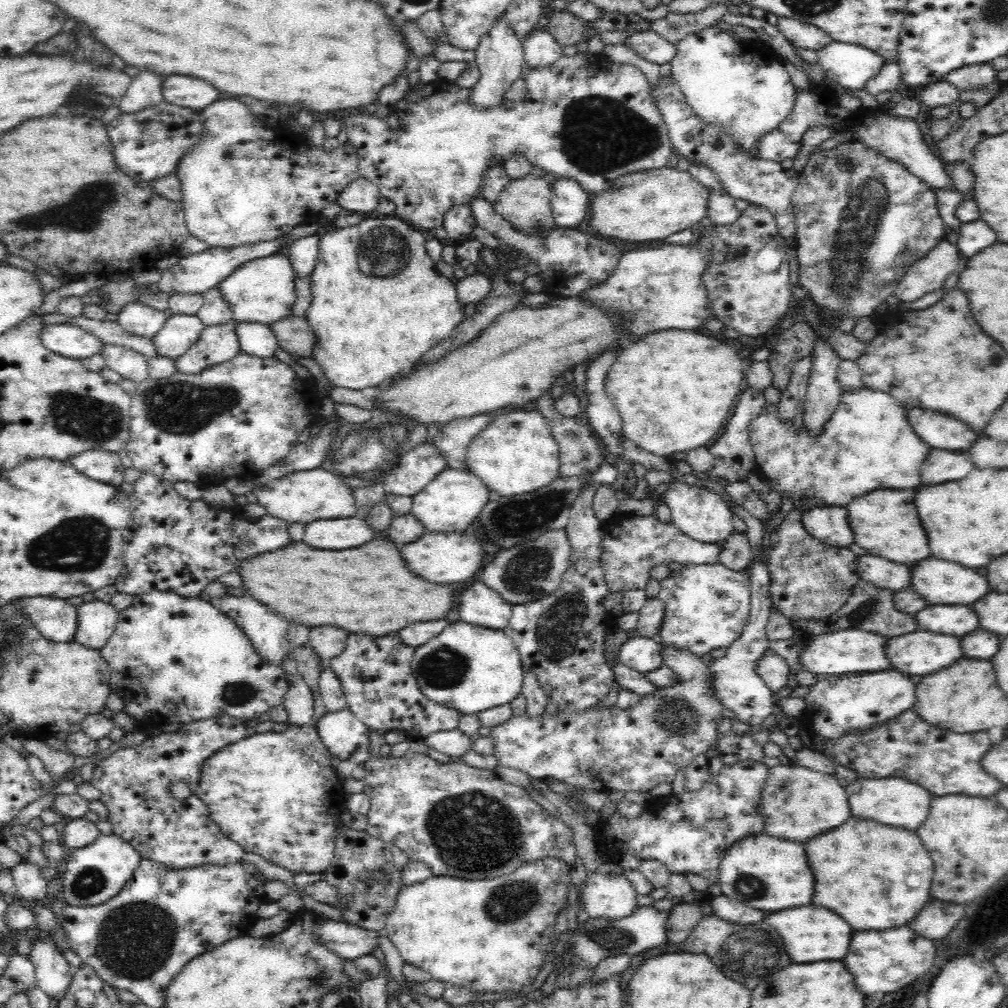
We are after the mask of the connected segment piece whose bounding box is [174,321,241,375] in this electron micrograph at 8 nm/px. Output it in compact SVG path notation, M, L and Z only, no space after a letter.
M228 321L226 324L205 327L198 340L182 356L174 359L176 370L188 375L197 375L208 367L234 358L241 352L234 326L236 326L235 321Z

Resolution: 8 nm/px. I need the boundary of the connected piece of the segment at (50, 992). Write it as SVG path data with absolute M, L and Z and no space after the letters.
M50 938L36 941L30 953L36 974L36 987L50 999L62 1000L72 984L74 971Z

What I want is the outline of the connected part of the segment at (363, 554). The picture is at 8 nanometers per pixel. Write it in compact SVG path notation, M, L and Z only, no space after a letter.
M372 540L360 548L350 548L342 552L318 552L308 544L290 544L286 548L264 552L262 556L252 556L234 564L234 570L242 576L241 584L248 596L254 596L260 604L272 608L278 616L288 622L304 624L304 626L336 626L349 633L366 633L375 637L386 636L404 628L406 624L418 620L438 620L444 618L454 606L454 590L450 586L430 584L418 576L414 576L404 560L398 554L398 548L388 540Z

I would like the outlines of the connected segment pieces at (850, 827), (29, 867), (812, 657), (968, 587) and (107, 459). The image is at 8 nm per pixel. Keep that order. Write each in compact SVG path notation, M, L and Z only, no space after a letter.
M852 816L846 824L808 840L804 848L814 872L812 904L842 914L854 930L904 926L928 902L934 868L916 834Z
M23 859L9 869L17 894L23 900L42 900L48 894L47 880L42 876L41 868Z
M838 630L818 636L807 636L800 641L801 652L798 660L802 669L816 675L848 676L849 674L873 673L890 670L890 661L884 655L886 640L872 632L862 630Z
M926 558L912 568L910 586L928 604L956 604L956 602L960 602L964 606L982 598L984 590L988 590L986 580L982 580L982 576L976 574L972 568L964 568L960 564L936 560L936 558Z
M90 449L72 456L65 462L70 463L83 476L102 484L120 488L123 483L124 467L116 452Z

